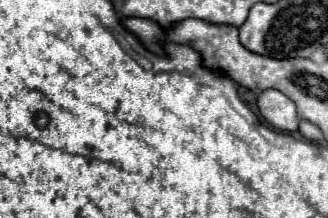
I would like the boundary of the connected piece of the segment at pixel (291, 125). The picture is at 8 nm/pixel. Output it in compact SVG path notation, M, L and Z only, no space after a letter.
M275 88L263 90L257 96L257 108L259 108L259 114L277 130L295 132L299 126L295 102Z

